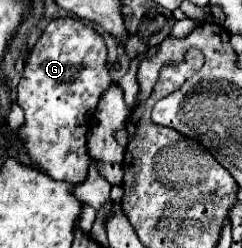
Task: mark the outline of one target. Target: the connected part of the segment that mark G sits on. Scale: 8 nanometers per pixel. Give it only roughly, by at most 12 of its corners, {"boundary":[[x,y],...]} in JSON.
{"boundary":[[50,21],[16,89],[18,139],[80,185],[90,115],[112,85],[104,39]]}

